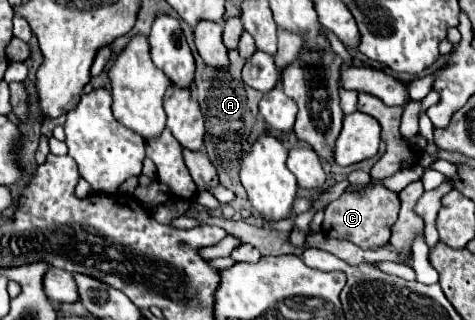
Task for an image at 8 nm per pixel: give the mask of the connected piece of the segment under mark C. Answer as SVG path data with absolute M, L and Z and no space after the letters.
M371 183L361 191L343 193L339 199L331 201L325 209L323 233L335 239L347 239L361 249L373 249L377 245L385 245L391 235L391 227L399 215L399 195L385 189L383 185Z

